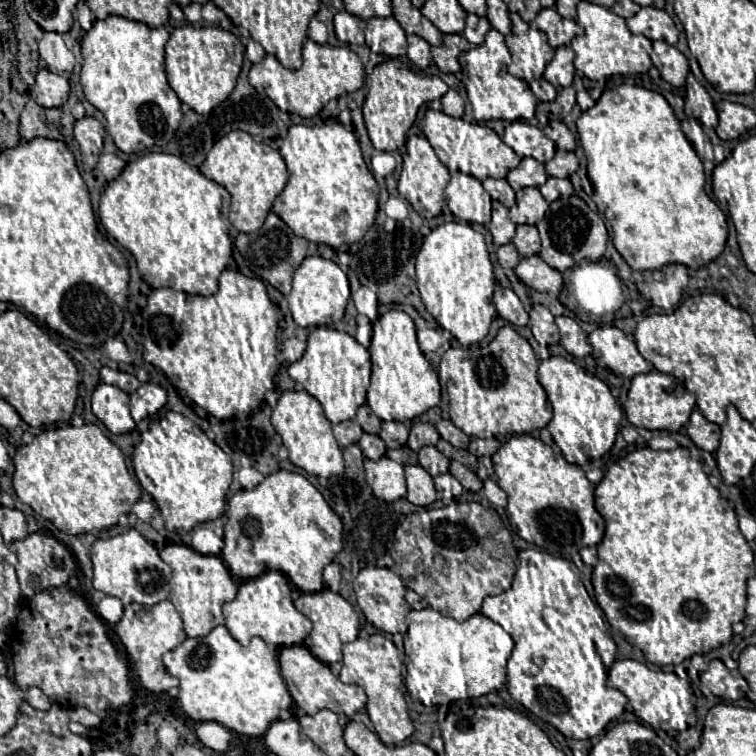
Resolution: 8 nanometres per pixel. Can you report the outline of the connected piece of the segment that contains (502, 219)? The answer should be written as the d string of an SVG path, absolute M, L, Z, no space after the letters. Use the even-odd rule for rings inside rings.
M493 202L493 220L489 224L489 232L493 236L495 246L509 244L511 238L515 236L515 224L511 222L511 218L507 214L507 208L499 202Z

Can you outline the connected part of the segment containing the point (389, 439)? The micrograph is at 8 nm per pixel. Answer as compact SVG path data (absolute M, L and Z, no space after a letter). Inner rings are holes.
M383 422L379 436L387 444L387 448L401 448L407 442L409 428L403 422Z

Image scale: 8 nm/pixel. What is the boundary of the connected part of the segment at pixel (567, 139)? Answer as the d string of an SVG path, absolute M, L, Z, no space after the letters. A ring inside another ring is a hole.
M551 122L543 132L547 138L551 138L557 144L559 150L575 150L575 146L577 146L575 136L563 122Z

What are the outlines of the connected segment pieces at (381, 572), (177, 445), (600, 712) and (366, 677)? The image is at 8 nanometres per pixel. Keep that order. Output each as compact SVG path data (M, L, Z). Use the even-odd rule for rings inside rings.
M363 568L357 578L353 580L353 590L357 596L357 604L363 610L367 622L371 622L375 628L395 634L407 632L407 614L411 610L411 606L405 600L405 586L401 582L401 578L389 570L389 568Z
M165 412L149 420L149 428L142 433L139 446L133 452L133 470L141 482L142 489L147 490L157 502L167 530L175 530L179 534L191 532L201 522L217 520L225 510L225 494L233 476L231 458L213 440L209 440L195 422L191 422L183 414Z
M537 548L521 550L513 586L499 596L487 596L481 614L497 622L515 640L513 654L507 662L507 690L513 700L523 704L541 720L553 724L563 736L585 740L599 736L611 720L617 720L625 710L627 698L619 690L605 686L608 670L616 659L617 647L607 634L601 609L587 594L579 575L571 560L551 556Z
M373 634L367 640L357 638L343 646L343 668L339 678L345 684L357 684L365 690L367 702L365 709L379 734L379 738L387 746L395 746L405 742L413 734L413 722L407 712L407 702L403 698L403 656L395 648L395 644L383 634Z

